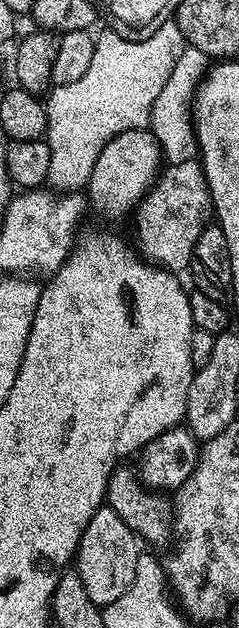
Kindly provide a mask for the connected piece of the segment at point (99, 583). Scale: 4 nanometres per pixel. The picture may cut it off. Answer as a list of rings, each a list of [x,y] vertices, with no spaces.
[[[99,507],[94,517],[90,517],[90,525],[86,525],[74,556],[74,570],[82,577],[82,585],[86,585],[86,593],[96,607],[103,609],[110,606],[114,601],[118,601],[118,597],[122,597],[122,593],[126,593],[126,589],[130,589],[130,585],[134,585],[134,569],[138,569],[138,557],[141,553],[141,540],[136,532],[126,525],[126,521],[122,521],[122,517],[118,517],[112,507]]]

